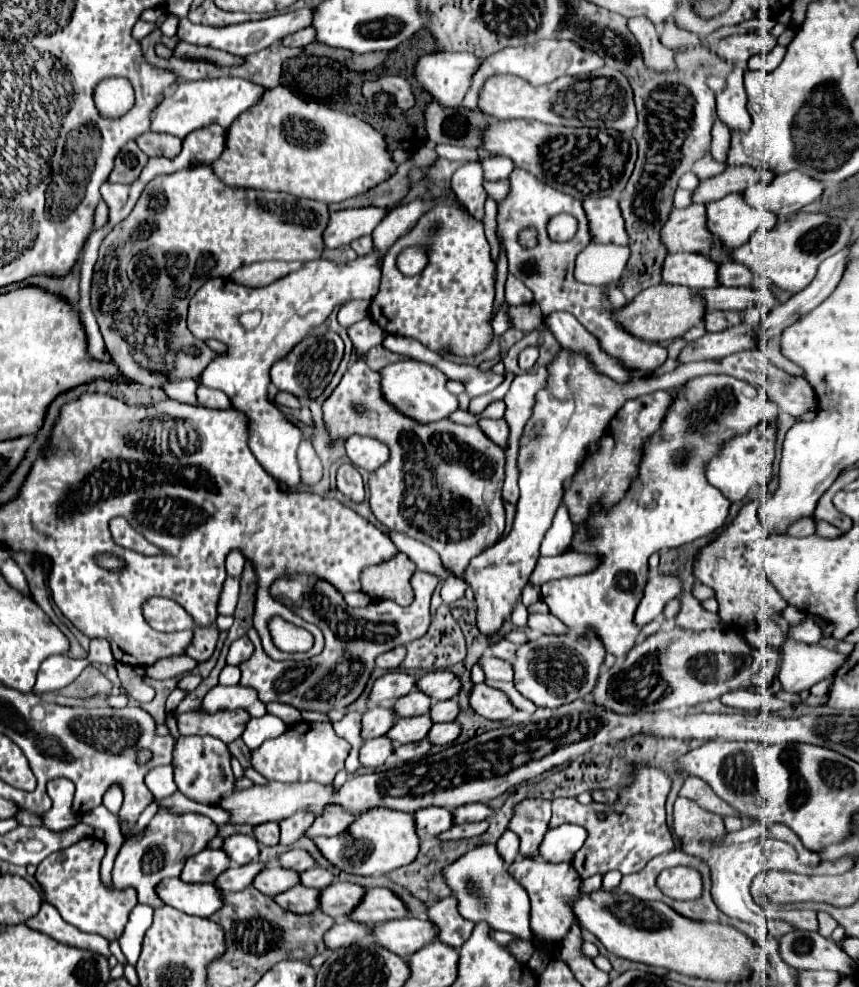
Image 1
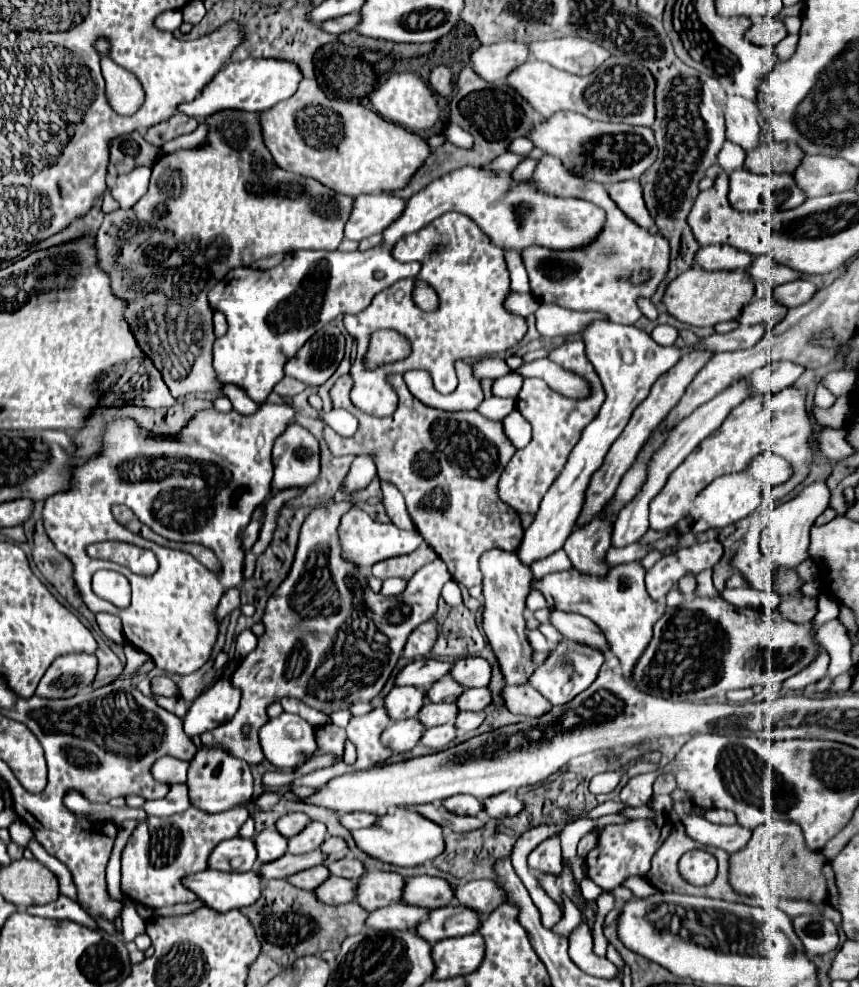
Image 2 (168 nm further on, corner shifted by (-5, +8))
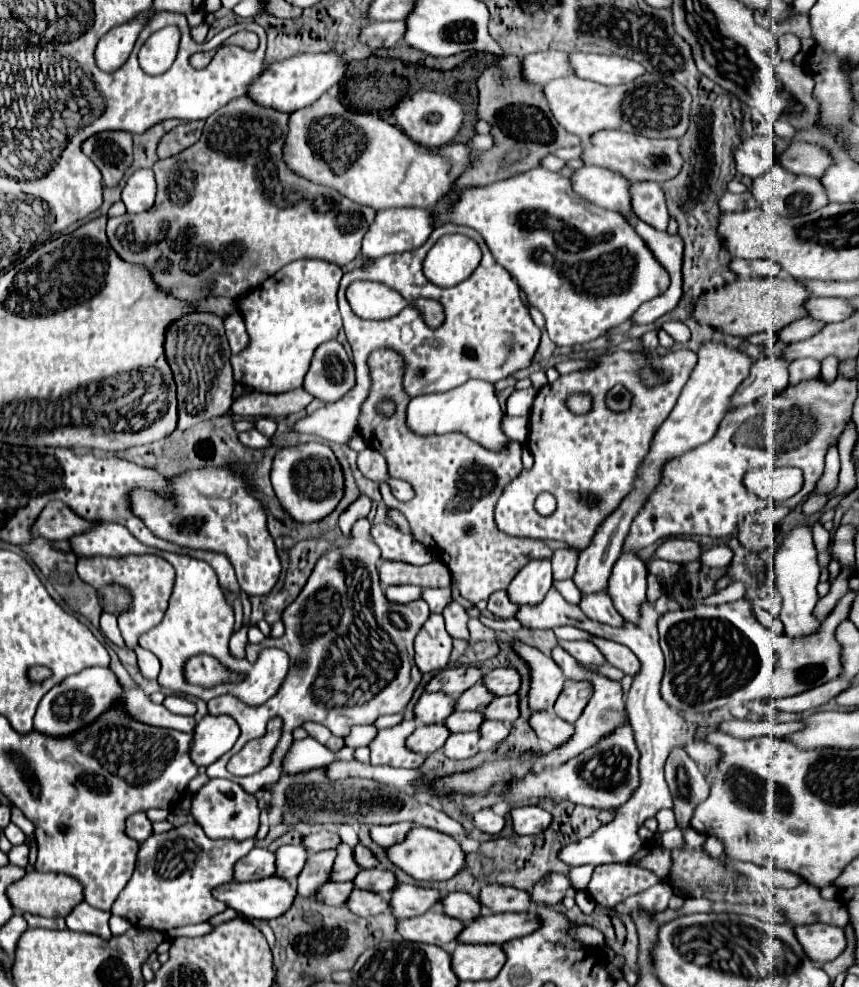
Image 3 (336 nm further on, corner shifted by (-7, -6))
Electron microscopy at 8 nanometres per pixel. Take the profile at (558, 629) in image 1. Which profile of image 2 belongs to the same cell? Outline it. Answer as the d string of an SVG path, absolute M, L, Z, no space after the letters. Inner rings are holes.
M550 610L550 624L568 640L576 640L576 642L594 646L602 652L608 652L606 640L602 638L602 632L598 632L598 626L594 626L594 622L590 622L580 614Z

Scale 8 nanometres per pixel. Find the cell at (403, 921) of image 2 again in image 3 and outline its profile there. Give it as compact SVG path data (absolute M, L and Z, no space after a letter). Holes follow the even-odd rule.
M432 908L428 910L424 916L416 916L416 918L408 918L408 920L400 920L398 924L398 932L404 940L410 942L428 942L434 946L446 946L458 940L458 934L464 930L464 922L458 918L452 918L448 914L442 912L442 908Z

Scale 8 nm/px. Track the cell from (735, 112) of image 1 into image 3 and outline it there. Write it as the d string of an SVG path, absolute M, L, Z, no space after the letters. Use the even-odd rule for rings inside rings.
M752 136L740 144L736 150L736 168L742 176L754 180L760 178L772 164L774 152L778 144L788 144L784 140L778 140L776 136L766 138L766 136Z

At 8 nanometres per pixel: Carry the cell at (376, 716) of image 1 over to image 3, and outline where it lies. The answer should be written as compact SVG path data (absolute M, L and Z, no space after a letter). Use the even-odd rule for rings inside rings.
M426 692L418 700L414 712L424 724L442 724L454 712L454 704L456 698L446 692Z

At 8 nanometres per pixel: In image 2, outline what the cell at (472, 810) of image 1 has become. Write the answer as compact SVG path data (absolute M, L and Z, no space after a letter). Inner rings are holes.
M502 792L498 796L490 796L484 802L484 812L490 818L504 818L504 816L514 816L518 814L518 810L522 810L522 800L516 794L510 792Z

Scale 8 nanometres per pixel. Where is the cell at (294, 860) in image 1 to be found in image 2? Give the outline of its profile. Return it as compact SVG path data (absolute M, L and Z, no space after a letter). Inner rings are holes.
M326 838L320 846L320 852L326 854L326 862L328 860L340 860L348 852L348 846L340 838Z

